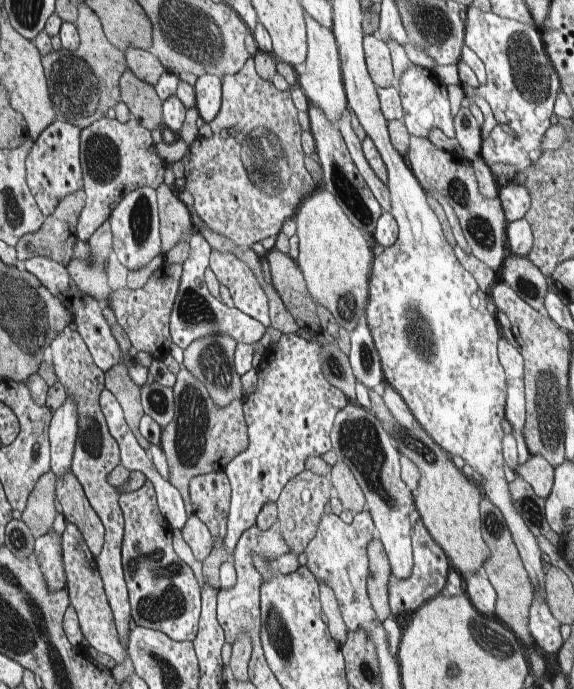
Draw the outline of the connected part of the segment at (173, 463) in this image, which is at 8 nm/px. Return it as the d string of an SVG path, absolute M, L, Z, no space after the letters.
M181 366L175 376L174 414L170 424L162 429L160 442L170 470L170 484L180 492L189 517L194 515L189 492L190 479L224 470L230 460L248 448L249 438L243 415L243 401L234 400L232 404L220 408L212 402L206 386L196 380L186 368Z

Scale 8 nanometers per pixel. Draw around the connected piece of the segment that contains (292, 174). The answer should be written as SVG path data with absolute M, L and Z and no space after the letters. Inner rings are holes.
M253 58L236 74L223 76L222 88L222 110L209 122L212 137L198 135L182 155L185 190L194 197L194 210L210 230L230 238L243 249L251 248L264 238L280 234L283 223L292 219L303 200L314 192L314 180L304 168L304 152L300 146L302 128L296 118L298 110L291 89L282 92L276 90L273 82L262 80Z

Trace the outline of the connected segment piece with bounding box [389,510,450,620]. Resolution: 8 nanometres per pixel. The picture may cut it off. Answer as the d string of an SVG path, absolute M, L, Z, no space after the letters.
M412 511L410 516L412 530L412 544L414 545L414 567L411 575L404 580L391 578L389 580L389 605L393 615L400 619L405 619L407 615L418 611L419 608L427 603L428 600L434 599L439 595L446 582L448 576L448 560L443 548L440 548L439 543L428 532L427 526L423 523L423 517L418 514L418 511Z

